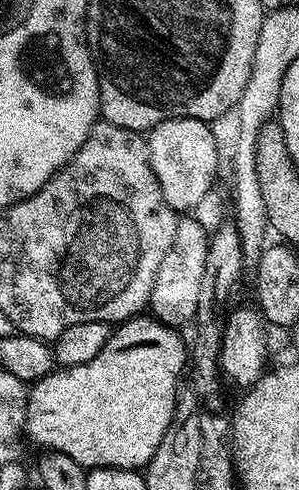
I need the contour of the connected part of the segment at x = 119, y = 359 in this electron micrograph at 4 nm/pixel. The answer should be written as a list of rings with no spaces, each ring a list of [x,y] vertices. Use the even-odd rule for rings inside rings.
[[[136,317],[118,324],[112,330],[109,341],[105,341],[105,349],[101,349],[101,353],[97,353],[97,357],[93,357],[93,361],[85,361],[85,365],[77,365],[76,367],[55,369],[42,379],[35,380],[27,396],[27,425],[25,431],[28,436],[31,434],[37,442],[43,444],[41,445],[43,447],[73,457],[73,461],[77,461],[85,469],[92,467],[120,467],[122,471],[133,471],[146,468],[152,457],[157,453],[161,441],[176,422],[175,402],[179,399],[179,382],[182,379],[184,382],[185,372],[189,367],[189,347],[185,341],[183,344],[183,339],[179,336],[182,334],[176,328],[168,327],[166,323],[160,323],[154,317],[143,318]]]

